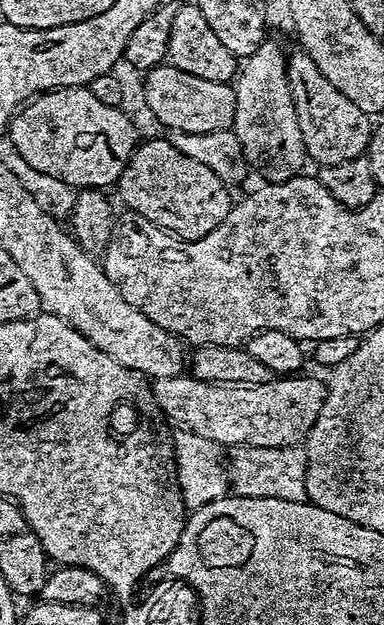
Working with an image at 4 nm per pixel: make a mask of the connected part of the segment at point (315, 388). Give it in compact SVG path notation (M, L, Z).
M182 373L175 377L152 380L153 396L159 409L170 424L191 431L202 441L226 443L233 447L242 443L245 449L255 447L296 447L306 442L309 430L315 425L319 411L325 404L327 387L324 382L312 379L306 373L296 377L277 377L272 383L259 385L234 385L232 383L204 383L193 378L192 374Z

